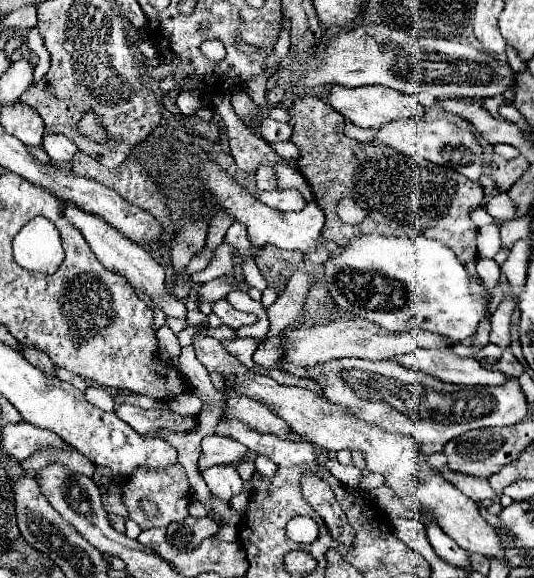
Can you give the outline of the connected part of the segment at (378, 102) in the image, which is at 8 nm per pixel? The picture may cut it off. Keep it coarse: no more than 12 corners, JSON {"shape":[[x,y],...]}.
{"shape":[[331,86],[327,102],[359,128],[423,118],[409,94]]}

